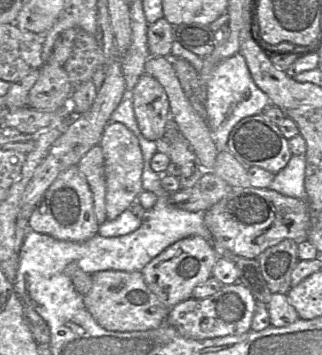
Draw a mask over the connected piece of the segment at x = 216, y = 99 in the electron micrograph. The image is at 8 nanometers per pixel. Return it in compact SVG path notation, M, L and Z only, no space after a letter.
M237 53L220 62L205 83L207 123L218 152L227 148L228 137L235 125L245 117L262 114L271 105L270 98L255 84L244 57Z

